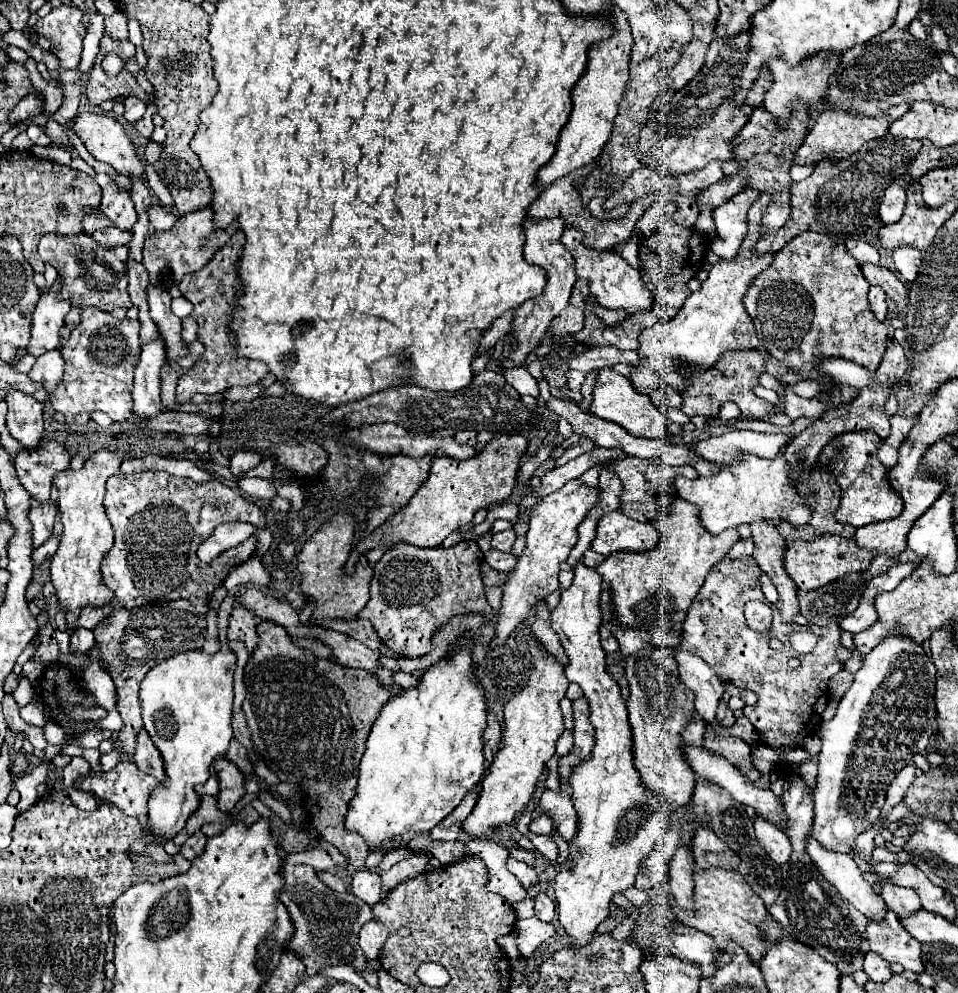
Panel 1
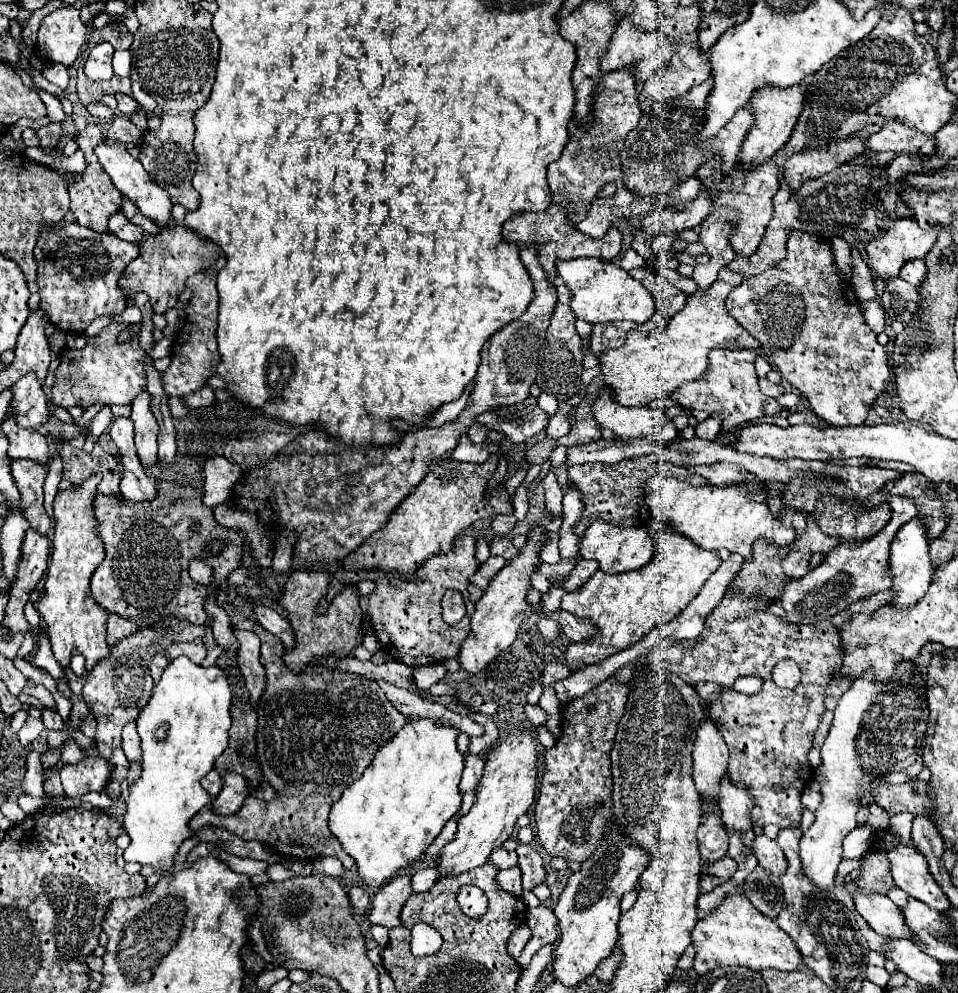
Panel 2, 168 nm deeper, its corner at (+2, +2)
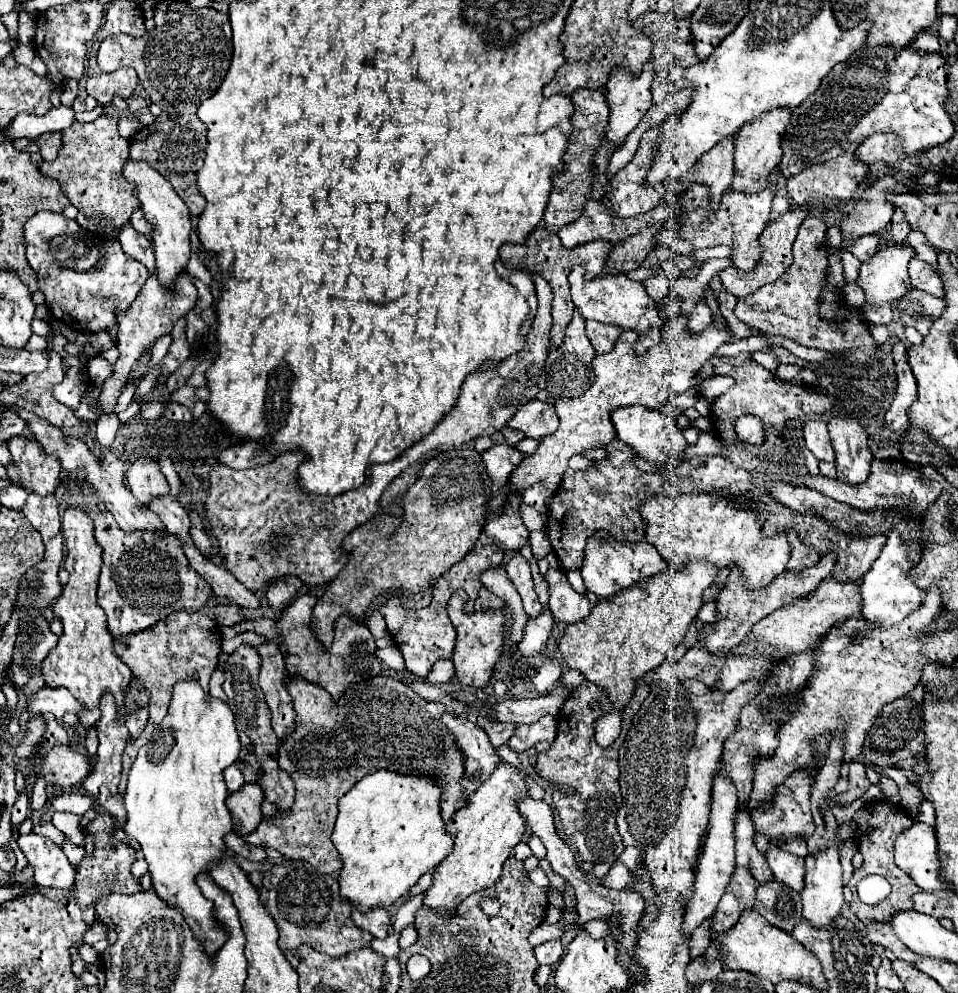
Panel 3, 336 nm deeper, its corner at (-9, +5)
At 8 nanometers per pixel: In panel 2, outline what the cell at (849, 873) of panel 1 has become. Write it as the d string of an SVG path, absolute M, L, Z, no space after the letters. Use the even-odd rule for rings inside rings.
M856 894L854 904L858 914L868 922L868 926L884 938L908 938L916 942L914 934L904 922L902 910L888 898L880 894Z

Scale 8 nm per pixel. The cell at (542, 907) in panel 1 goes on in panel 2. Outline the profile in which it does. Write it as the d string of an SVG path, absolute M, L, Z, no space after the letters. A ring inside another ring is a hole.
M536 906L536 908L528 908L528 918L526 924L532 928L532 940L524 946L522 954L516 958L516 962L526 968L532 960L532 956L546 944L554 944L558 938L556 932L556 916L552 910L548 910L546 906Z

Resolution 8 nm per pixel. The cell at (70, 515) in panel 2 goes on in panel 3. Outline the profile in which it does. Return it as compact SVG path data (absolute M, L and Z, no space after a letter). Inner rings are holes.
M69 507L63 515L63 535L65 535L65 561L63 567L69 573L67 585L63 585L61 595L53 601L51 611L63 623L63 633L57 641L57 647L49 651L43 661L43 675L51 687L67 687L81 703L87 705L87 711L79 715L77 733L85 735L87 727L93 727L101 715L99 699L103 693L113 693L123 705L123 693L129 685L131 671L125 663L119 663L119 657L113 651L113 635L105 621L105 611L97 605L97 579L101 571L101 553L103 549L95 543L93 537L93 519L81 507Z

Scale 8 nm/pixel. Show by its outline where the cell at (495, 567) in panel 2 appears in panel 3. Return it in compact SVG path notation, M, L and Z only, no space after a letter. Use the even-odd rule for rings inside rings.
M501 563L499 567L491 567L491 569L483 571L479 579L491 593L501 597L505 601L505 605L509 607L509 615L511 615L509 639L513 643L519 643L523 637L523 627L527 621L527 615L525 615L523 605L521 605L521 595L515 591L515 587L513 587L513 583L505 571L505 565Z

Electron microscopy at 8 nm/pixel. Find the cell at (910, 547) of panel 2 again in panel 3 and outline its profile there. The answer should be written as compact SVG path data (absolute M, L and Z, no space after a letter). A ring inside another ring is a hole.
M897 529L889 531L889 539L883 545L883 551L879 559L873 563L873 567L867 571L867 575L861 577L861 597L863 597L863 615L867 621L879 623L881 627L895 625L903 621L907 615L917 611L923 603L923 591L917 587L915 579L911 577L911 561L907 557L907 545L905 539Z

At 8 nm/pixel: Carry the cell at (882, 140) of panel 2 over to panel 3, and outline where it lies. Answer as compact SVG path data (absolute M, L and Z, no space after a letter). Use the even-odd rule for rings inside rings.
M875 133L867 137L855 151L855 155L873 165L877 161L887 161L891 167L899 167L909 175L919 175L921 167L915 155L907 155L899 135L895 133Z

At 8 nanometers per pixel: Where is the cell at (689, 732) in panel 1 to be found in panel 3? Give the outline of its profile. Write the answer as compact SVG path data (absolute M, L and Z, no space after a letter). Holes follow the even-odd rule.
M771 879L757 885L753 905L771 925L791 933L795 923L801 919L801 895L791 887Z

